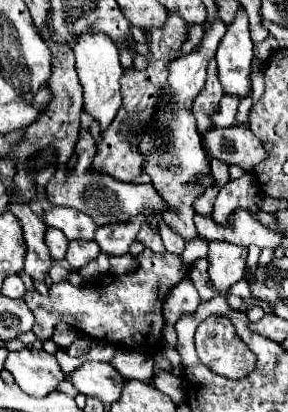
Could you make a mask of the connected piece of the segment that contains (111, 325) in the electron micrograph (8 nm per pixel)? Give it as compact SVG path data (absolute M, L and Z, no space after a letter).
M144 249L138 259L138 269L126 275L104 275L98 281L92 281L90 287L86 285L72 285L68 279L60 283L52 283L48 289L48 297L40 295L38 291L26 291L24 301L34 313L34 335L40 341L51 339L56 325L60 321L68 323L68 315L72 327L90 335L92 339L104 339L116 347L138 349L138 351L152 351L156 343L162 341L164 329L164 315L162 305L168 293L186 279L184 263L180 255L172 253L152 253Z

